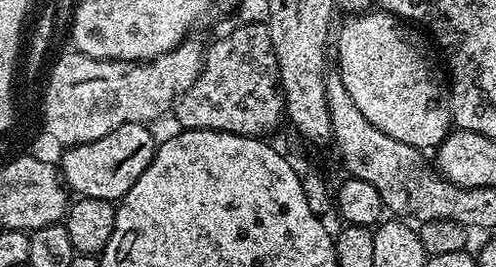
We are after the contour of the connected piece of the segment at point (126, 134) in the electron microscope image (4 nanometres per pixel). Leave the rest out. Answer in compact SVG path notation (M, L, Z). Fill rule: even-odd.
M126 122L101 136L101 140L70 147L61 161L61 177L68 191L80 198L122 200L155 155L157 138L147 130L150 129L142 122Z

